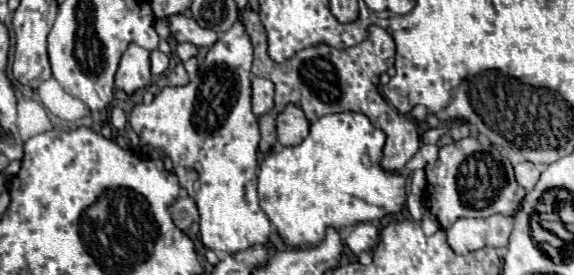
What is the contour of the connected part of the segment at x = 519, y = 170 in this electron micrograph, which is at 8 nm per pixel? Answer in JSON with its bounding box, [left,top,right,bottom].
[514,161,540,191]

